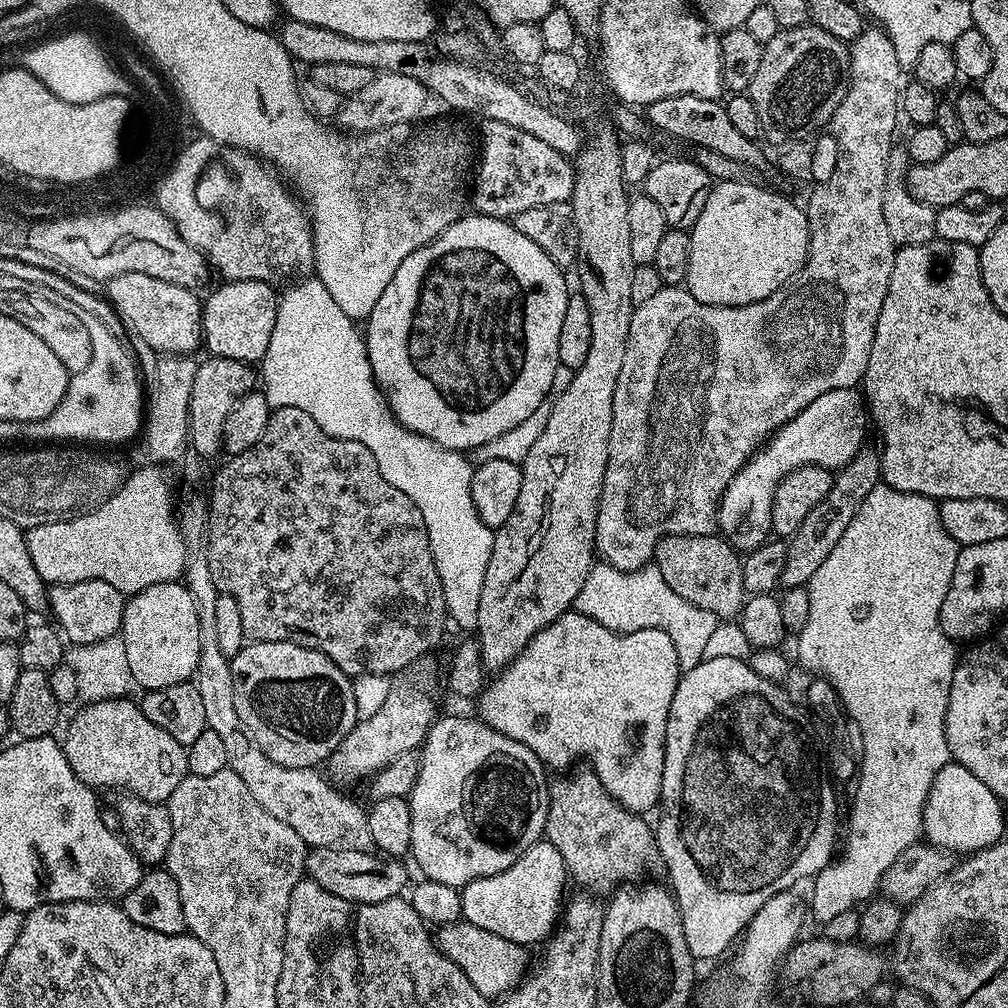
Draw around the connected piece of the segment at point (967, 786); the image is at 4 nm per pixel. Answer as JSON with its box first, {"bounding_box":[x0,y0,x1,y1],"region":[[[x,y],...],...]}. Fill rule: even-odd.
{"bounding_box":[923,762,1005,854],"region":[[[950,762],[938,770],[928,791],[924,803],[923,839],[953,854],[971,854],[989,848],[1005,835],[1004,812],[1000,807],[1002,801],[992,793],[990,786],[978,782],[966,766]]]}

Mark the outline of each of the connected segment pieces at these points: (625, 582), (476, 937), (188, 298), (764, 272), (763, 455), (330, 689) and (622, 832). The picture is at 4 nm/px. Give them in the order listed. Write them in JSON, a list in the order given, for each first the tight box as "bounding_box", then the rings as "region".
[{"bounding_box":[573,562,718,672],"region":[[[603,562],[595,563],[575,598],[573,609],[586,617],[595,618],[612,632],[660,629],[670,634],[670,640],[678,652],[679,666],[684,672],[701,663],[703,649],[718,623],[718,617],[710,611],[702,610],[674,594],[654,564],[626,572]]]},{"bounding_box":[438,922,528,998],"region":[[[457,922],[439,929],[438,944],[445,956],[452,959],[474,982],[474,990],[489,998],[499,998],[505,992],[511,992],[526,975],[524,967],[528,964],[525,945],[515,944],[498,934],[490,934],[490,930],[482,930],[482,926],[474,926],[467,922]]]},{"bounding_box":[106,274,204,356],"region":[[[118,274],[117,276],[113,276],[111,280],[107,281],[106,288],[108,288],[108,292],[106,291],[106,299],[108,303],[115,308],[117,317],[119,317],[121,321],[124,319],[125,322],[128,323],[129,330],[132,331],[133,334],[136,335],[146,347],[153,348],[153,350],[156,351],[156,354],[187,356],[189,354],[195,353],[194,350],[196,347],[198,349],[201,347],[202,337],[204,334],[204,310],[202,307],[201,297],[196,297],[195,295],[197,293],[193,291],[193,289],[183,288],[174,282],[162,282],[158,278],[150,278],[150,274]]]},{"bounding_box":[686,181,808,308],"region":[[[722,181],[713,183],[710,198],[698,214],[698,222],[690,229],[690,264],[686,287],[688,293],[703,304],[717,304],[737,308],[770,298],[779,292],[792,277],[797,276],[800,267],[808,261],[808,213],[792,200],[759,188],[756,182]]]},{"bounding_box":[716,388,866,550],"region":[[[843,388],[830,390],[830,394],[822,394],[822,398],[814,398],[806,410],[772,433],[766,443],[744,463],[742,470],[738,470],[722,494],[716,522],[728,543],[737,550],[751,550],[769,539],[777,484],[786,474],[807,464],[817,464],[829,470],[847,466],[865,443],[864,420],[866,424],[861,397],[853,389]]]},{"bounding_box":[231,642,358,768],"region":[[[255,642],[245,643],[243,650],[237,656],[231,657],[232,673],[234,674],[234,706],[238,710],[238,718],[246,722],[250,734],[262,746],[264,753],[271,758],[278,766],[290,766],[291,768],[316,768],[320,763],[327,761],[335,752],[336,747],[350,734],[350,730],[356,723],[358,717],[356,714],[356,703],[354,702],[354,690],[352,689],[352,680],[343,672],[334,666],[330,658],[326,658],[321,652],[315,652],[313,648],[303,648],[290,642]]]},{"bounding_box":[544,771,656,894],"region":[[[569,771],[561,780],[553,779],[548,785],[548,813],[544,836],[547,843],[562,854],[569,877],[577,880],[581,889],[592,894],[611,893],[631,876],[644,872],[644,859],[655,857],[656,833],[643,815],[622,807],[602,786],[596,773]]]}]

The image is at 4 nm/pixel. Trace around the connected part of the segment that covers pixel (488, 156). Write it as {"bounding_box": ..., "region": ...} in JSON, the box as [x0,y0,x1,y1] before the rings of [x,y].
{"bounding_box":[470,120,576,221],"region":[[[484,120],[482,126],[484,126],[484,145],[479,145],[478,148],[478,164],[480,160],[480,169],[476,172],[476,193],[471,193],[470,200],[476,203],[475,211],[482,216],[493,216],[499,220],[511,221],[518,214],[522,214],[526,210],[534,210],[535,208],[551,209],[552,204],[560,204],[563,202],[571,201],[572,191],[574,190],[574,182],[576,181],[576,174],[573,165],[570,163],[569,157],[558,150],[554,150],[553,147],[546,145],[544,142],[540,142],[534,134],[526,133],[524,129],[516,129],[514,126],[506,125],[504,122]]]}

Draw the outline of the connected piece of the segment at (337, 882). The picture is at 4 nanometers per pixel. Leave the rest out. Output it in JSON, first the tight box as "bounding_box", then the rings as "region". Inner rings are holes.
{"bounding_box":[306,848,409,904],"region":[[[313,848],[306,856],[306,876],[307,879],[318,882],[322,890],[330,890],[330,894],[346,898],[346,902],[373,904],[399,896],[409,887],[408,872],[400,864],[403,863],[399,859],[385,858],[375,851]]]}

